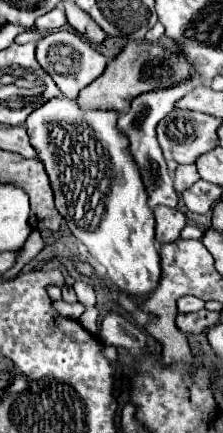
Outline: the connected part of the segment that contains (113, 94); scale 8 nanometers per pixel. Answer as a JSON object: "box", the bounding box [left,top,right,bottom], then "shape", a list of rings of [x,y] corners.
{"box":[78,41,192,113],"shape":[[[132,41],[128,43],[104,69],[100,77],[96,77],[90,85],[86,85],[80,95],[78,103],[86,105],[86,109],[102,107],[102,109],[116,109],[124,113],[130,109],[130,103],[138,93],[150,93],[154,89],[168,89],[182,81],[186,81],[192,73],[192,65],[184,55],[178,55],[158,43],[150,41]]]}

